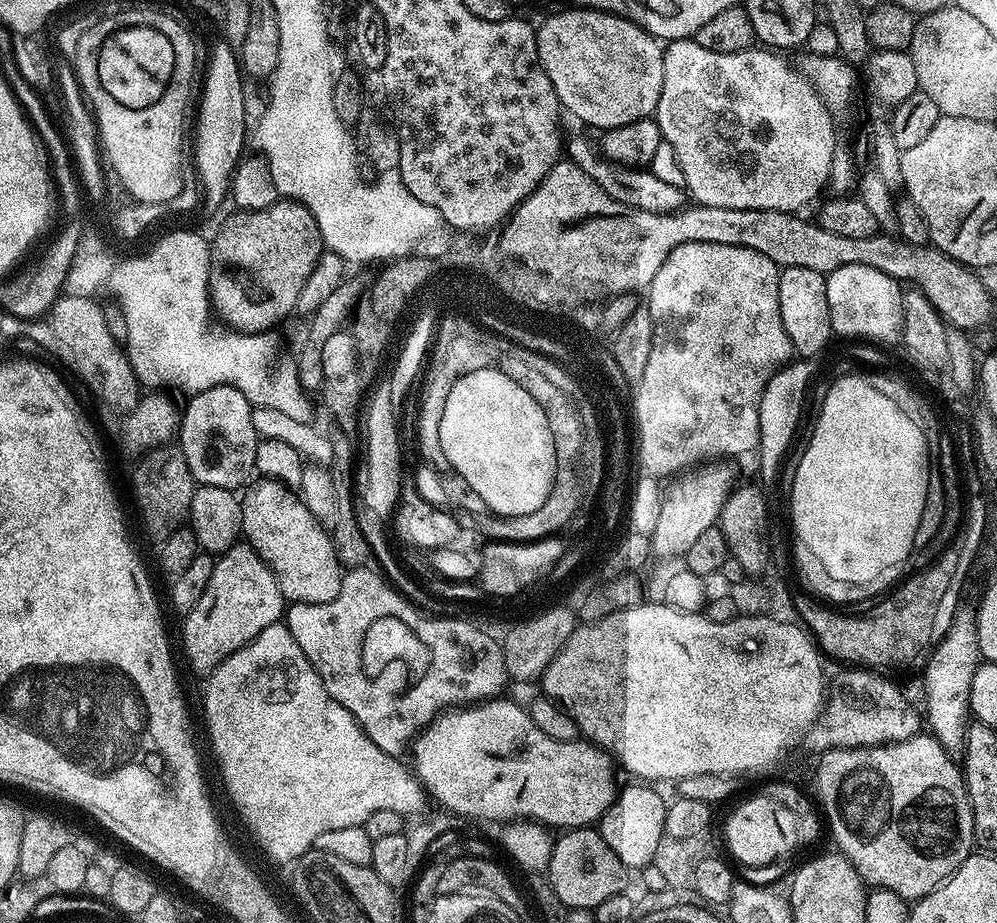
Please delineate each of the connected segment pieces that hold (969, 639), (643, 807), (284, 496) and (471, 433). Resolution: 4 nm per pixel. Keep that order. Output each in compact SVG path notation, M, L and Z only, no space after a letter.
M959 616L955 617L954 622L949 626L942 642L937 646L936 650L933 652L932 656L929 658L926 668L924 670L924 690L926 692L926 710L928 712L928 720L926 716L926 722L928 722L931 726L929 728L931 733L935 736L936 740L939 741L941 745L949 752L959 751L963 747L964 736L967 732L967 725L970 720L970 709L969 709L969 690L970 690L970 682L973 681L973 674L976 673L976 669L979 667L980 664L980 647L978 646L977 642L977 630L976 630L976 623L975 621L962 619Z
M632 782L629 788L619 789L618 795L613 799L612 805L607 808L598 821L598 831L600 837L606 842L606 846L610 846L610 850L614 850L614 854L618 854L618 858L629 870L643 870L655 861L656 851L664 837L664 822L666 820L666 812L668 804L658 793L655 787L649 786L644 782Z
M260 478L260 481L249 490L248 493L243 493L240 502L240 526L243 535L250 541L252 548L263 558L269 568L272 569L273 574L276 576L277 584L281 588L281 593L284 595L285 601L295 602L298 604L321 604L322 602L334 602L334 598L338 598L340 593L340 582L342 579L342 567L338 558L335 557L334 546L332 545L332 538L329 529L323 528L318 521L314 518L314 514L310 514L310 510L304 505L303 500L295 491L292 492L284 484L279 484L279 479L276 478Z
M497 368L475 369L454 382L448 392L440 419L440 442L448 459L448 468L464 480L485 502L489 513L497 516L530 514L546 502L555 480L554 438L548 425L548 415L506 374Z

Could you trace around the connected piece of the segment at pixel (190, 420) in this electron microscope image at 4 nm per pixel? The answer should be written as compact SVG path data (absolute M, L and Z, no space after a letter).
M220 385L191 397L186 404L188 405L182 408L182 415L178 420L178 447L184 451L184 457L192 471L192 479L197 485L209 484L239 489L239 484L248 475L253 475L256 466L258 435L252 421L253 403L234 385Z

